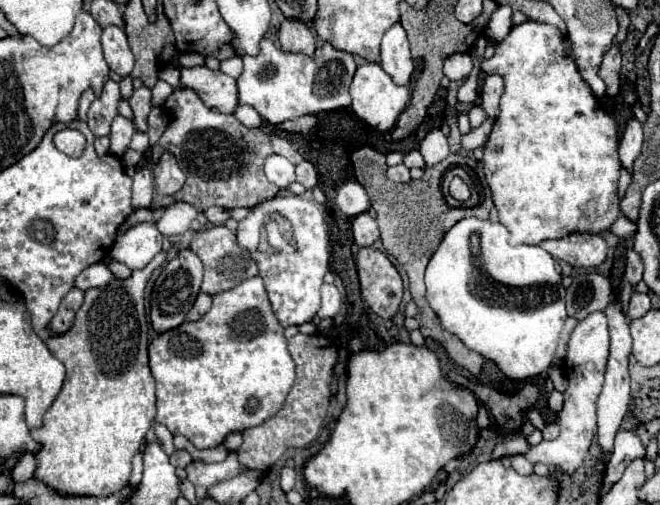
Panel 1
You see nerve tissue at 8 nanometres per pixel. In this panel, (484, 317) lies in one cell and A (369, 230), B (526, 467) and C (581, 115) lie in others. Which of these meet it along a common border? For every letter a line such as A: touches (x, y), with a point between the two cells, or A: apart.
A: apart
B: apart
C: touches (509, 237)

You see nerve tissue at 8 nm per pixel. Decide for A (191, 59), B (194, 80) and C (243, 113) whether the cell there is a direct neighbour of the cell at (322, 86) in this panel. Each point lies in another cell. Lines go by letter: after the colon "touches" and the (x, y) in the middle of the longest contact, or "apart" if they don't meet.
A: apart
B: touches (236, 91)
C: touches (255, 110)

